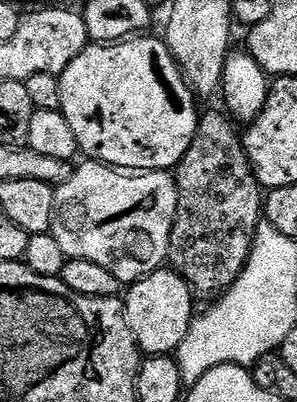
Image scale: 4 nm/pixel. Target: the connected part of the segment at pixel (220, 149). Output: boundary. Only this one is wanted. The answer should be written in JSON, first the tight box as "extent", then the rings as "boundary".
{"extent":[167,110,263,300],"boundary":[[[213,110],[210,114],[202,113],[198,117],[197,131],[193,134],[183,160],[175,167],[177,215],[171,228],[167,259],[168,265],[191,287],[194,295],[201,297],[202,294],[208,300],[224,294],[241,273],[255,241],[253,229],[256,228],[257,221],[261,222],[263,218],[262,187],[257,185],[257,179],[249,169],[242,139],[233,131],[234,123],[230,115],[220,112]]]}

